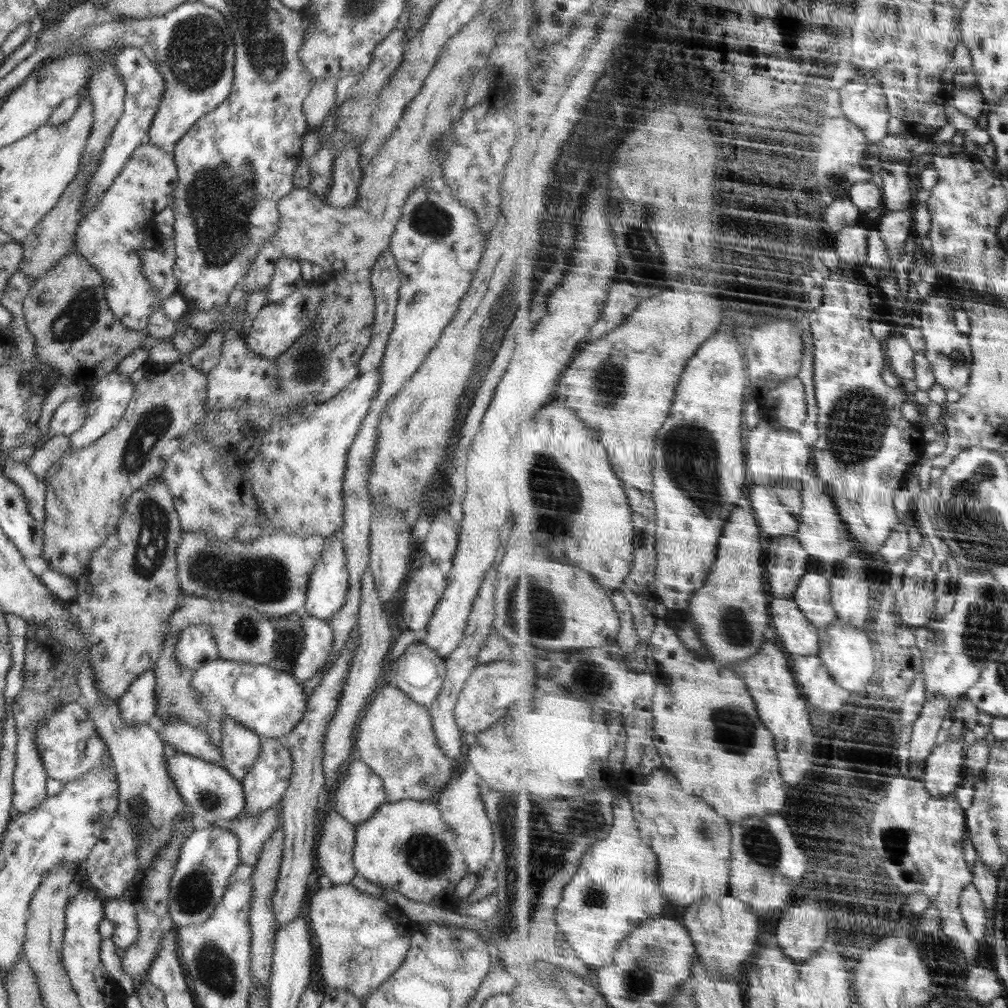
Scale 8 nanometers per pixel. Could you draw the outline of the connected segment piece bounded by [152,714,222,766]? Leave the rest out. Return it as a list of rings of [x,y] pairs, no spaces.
[[[156,714],[152,724],[169,751],[191,754],[203,758],[204,762],[222,766],[221,748],[210,742],[204,730],[194,728],[184,719],[170,719],[162,723]]]

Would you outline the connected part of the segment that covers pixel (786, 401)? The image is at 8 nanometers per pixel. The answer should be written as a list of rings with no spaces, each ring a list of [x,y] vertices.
[[[799,377],[778,383],[772,390],[772,402],[775,404],[780,424],[792,430],[800,430],[808,418],[806,405],[806,386]]]

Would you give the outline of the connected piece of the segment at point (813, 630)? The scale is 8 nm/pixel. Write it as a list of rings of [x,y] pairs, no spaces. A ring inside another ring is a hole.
[[[774,597],[772,616],[779,642],[789,652],[800,656],[818,655],[821,651],[819,629],[802,610],[799,602],[789,597]]]

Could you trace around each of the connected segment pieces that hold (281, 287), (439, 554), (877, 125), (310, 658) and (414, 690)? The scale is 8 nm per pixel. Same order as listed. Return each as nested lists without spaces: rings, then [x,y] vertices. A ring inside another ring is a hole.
[[[279,258],[272,268],[271,282],[268,285],[267,300],[278,302],[298,290],[306,283],[302,279],[300,263],[289,258]]]
[[[440,510],[430,521],[427,537],[422,540],[426,557],[434,563],[452,561],[458,550],[458,526],[446,510]]]
[[[860,78],[842,88],[846,116],[862,126],[872,143],[890,135],[890,107],[882,82],[876,78]]]
[[[304,613],[301,626],[306,636],[295,660],[293,676],[302,683],[323,669],[333,647],[334,633],[327,622]]]
[[[424,642],[411,644],[394,662],[394,684],[414,702],[428,707],[445,679],[444,658]]]

